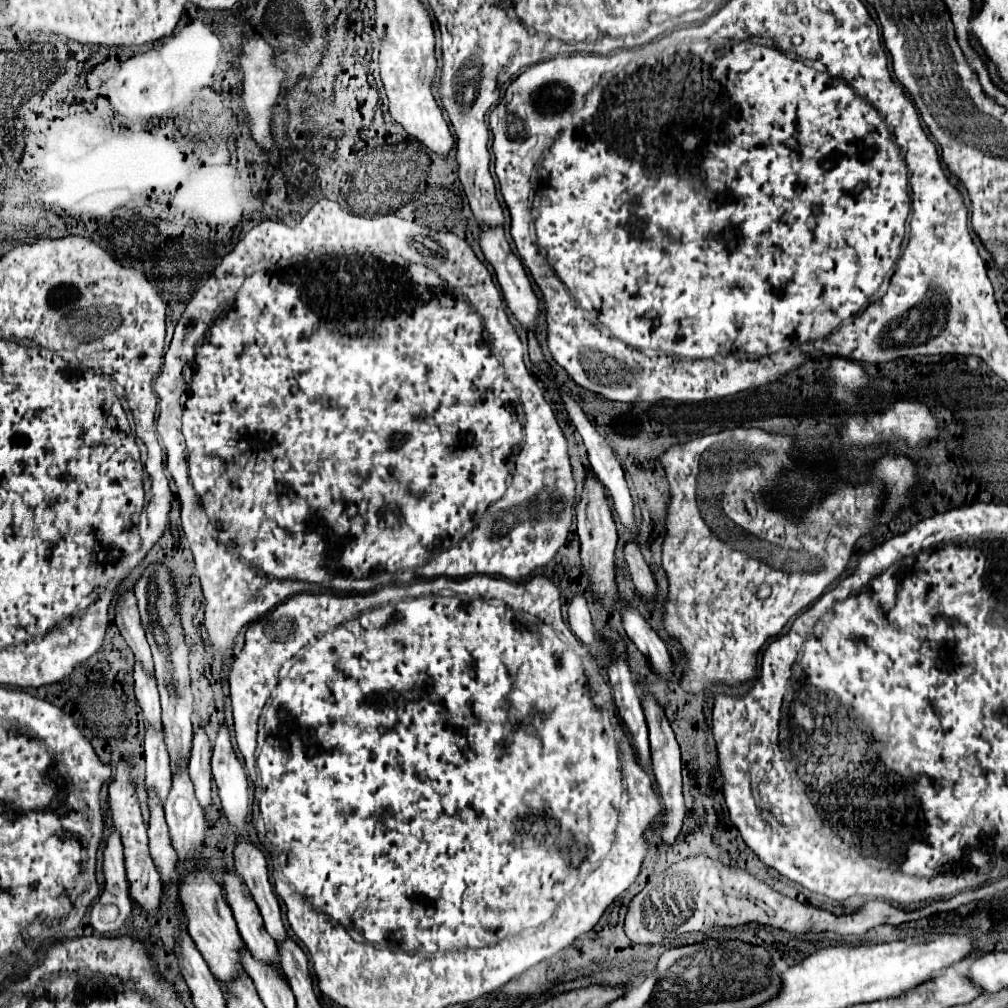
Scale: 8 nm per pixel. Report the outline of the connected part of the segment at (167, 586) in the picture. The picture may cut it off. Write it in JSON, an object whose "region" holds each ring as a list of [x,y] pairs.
{"region":[[[151,566],[143,572],[143,576],[135,584],[135,598],[141,612],[141,624],[147,634],[147,642],[155,660],[155,676],[161,694],[163,708],[163,730],[165,730],[165,746],[171,758],[171,772],[181,772],[191,758],[191,742],[193,742],[193,696],[189,690],[189,670],[187,670],[187,654],[189,648],[185,644],[185,634],[181,628],[181,620],[177,614],[177,596],[171,582],[171,576],[161,566]]]}

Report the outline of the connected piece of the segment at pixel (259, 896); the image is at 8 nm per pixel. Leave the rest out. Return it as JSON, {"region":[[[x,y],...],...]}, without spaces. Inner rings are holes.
{"region":[[[237,846],[235,848],[235,868],[237,874],[245,880],[255,904],[261,910],[265,930],[275,942],[285,942],[289,940],[289,934],[283,926],[281,920],[281,908],[279,900],[269,884],[269,874],[267,874],[267,862],[263,852],[257,846]]]}

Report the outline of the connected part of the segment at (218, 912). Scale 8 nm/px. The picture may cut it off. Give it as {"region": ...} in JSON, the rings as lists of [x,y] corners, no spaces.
{"region":[[[199,870],[199,874],[185,876],[185,884],[181,886],[181,902],[185,906],[185,914],[189,918],[189,934],[195,942],[197,950],[201,952],[201,956],[207,962],[215,980],[225,990],[229,990],[239,980],[239,976],[245,974],[245,966],[243,966],[245,944],[235,926],[233,912],[227,906],[219,884],[211,878],[209,870]]]}

